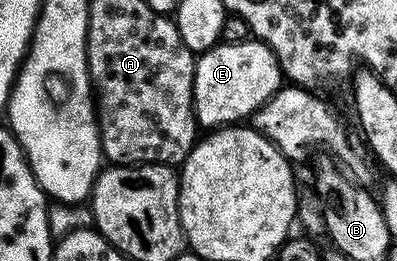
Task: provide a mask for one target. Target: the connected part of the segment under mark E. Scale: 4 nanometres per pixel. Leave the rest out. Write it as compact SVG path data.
M247 38L242 42L221 42L196 59L192 105L197 123L205 129L230 126L251 117L284 84L280 63L263 41Z

